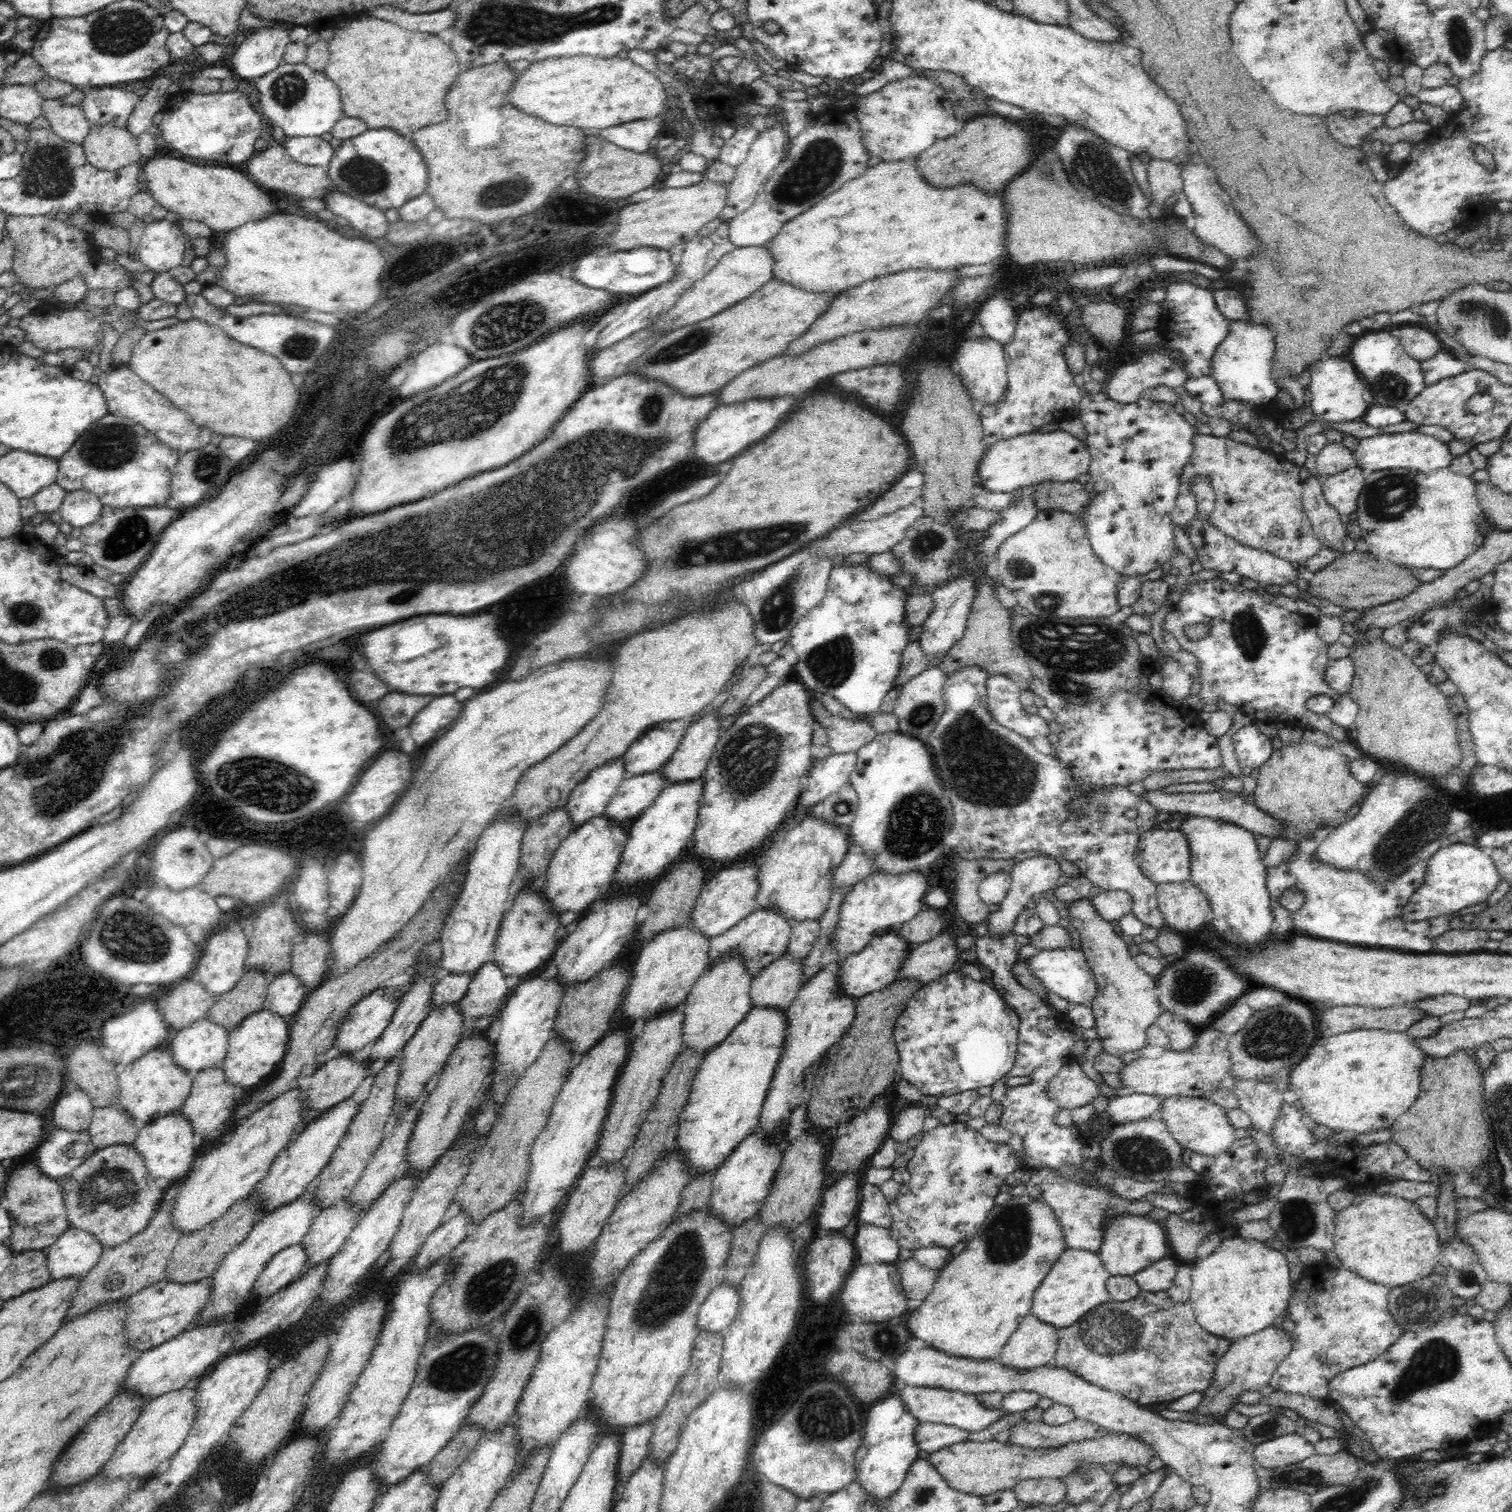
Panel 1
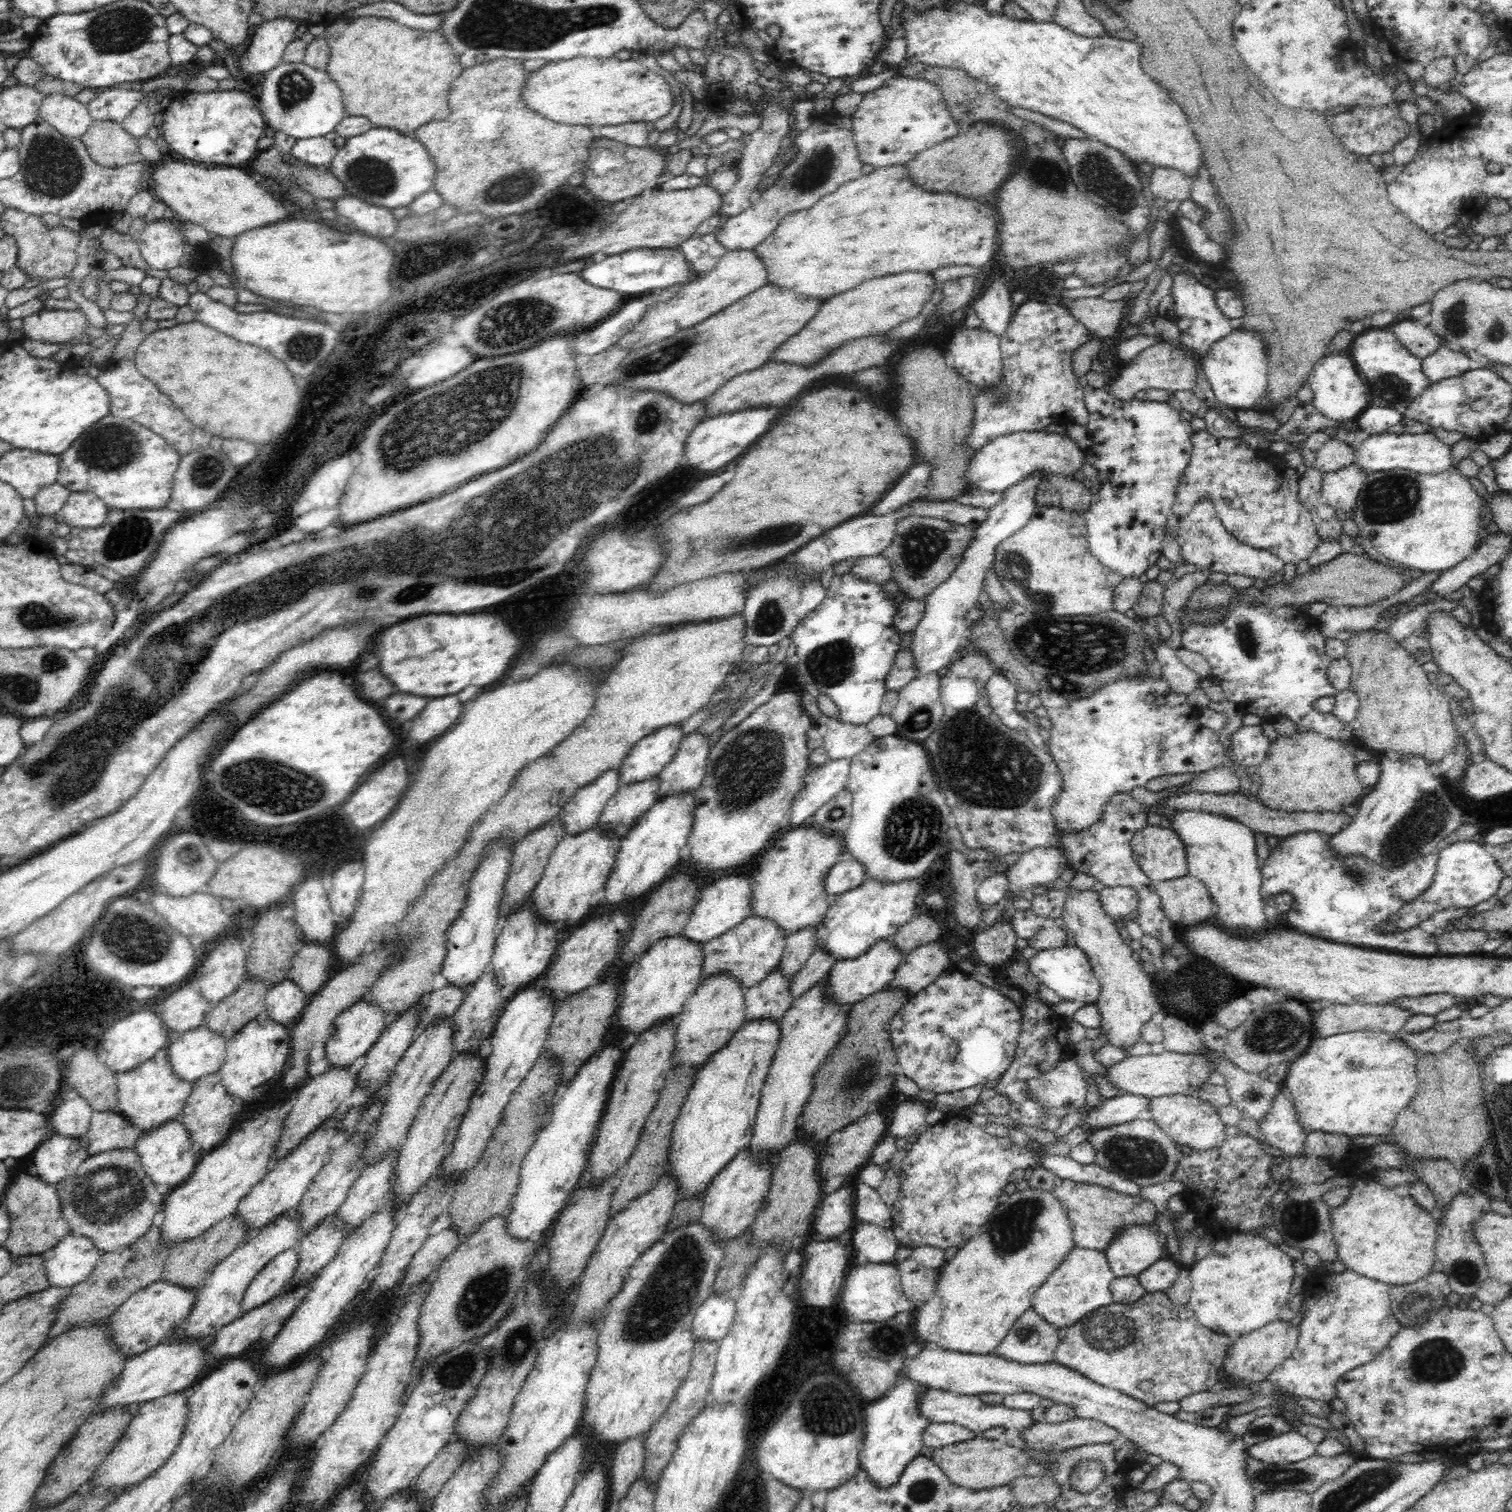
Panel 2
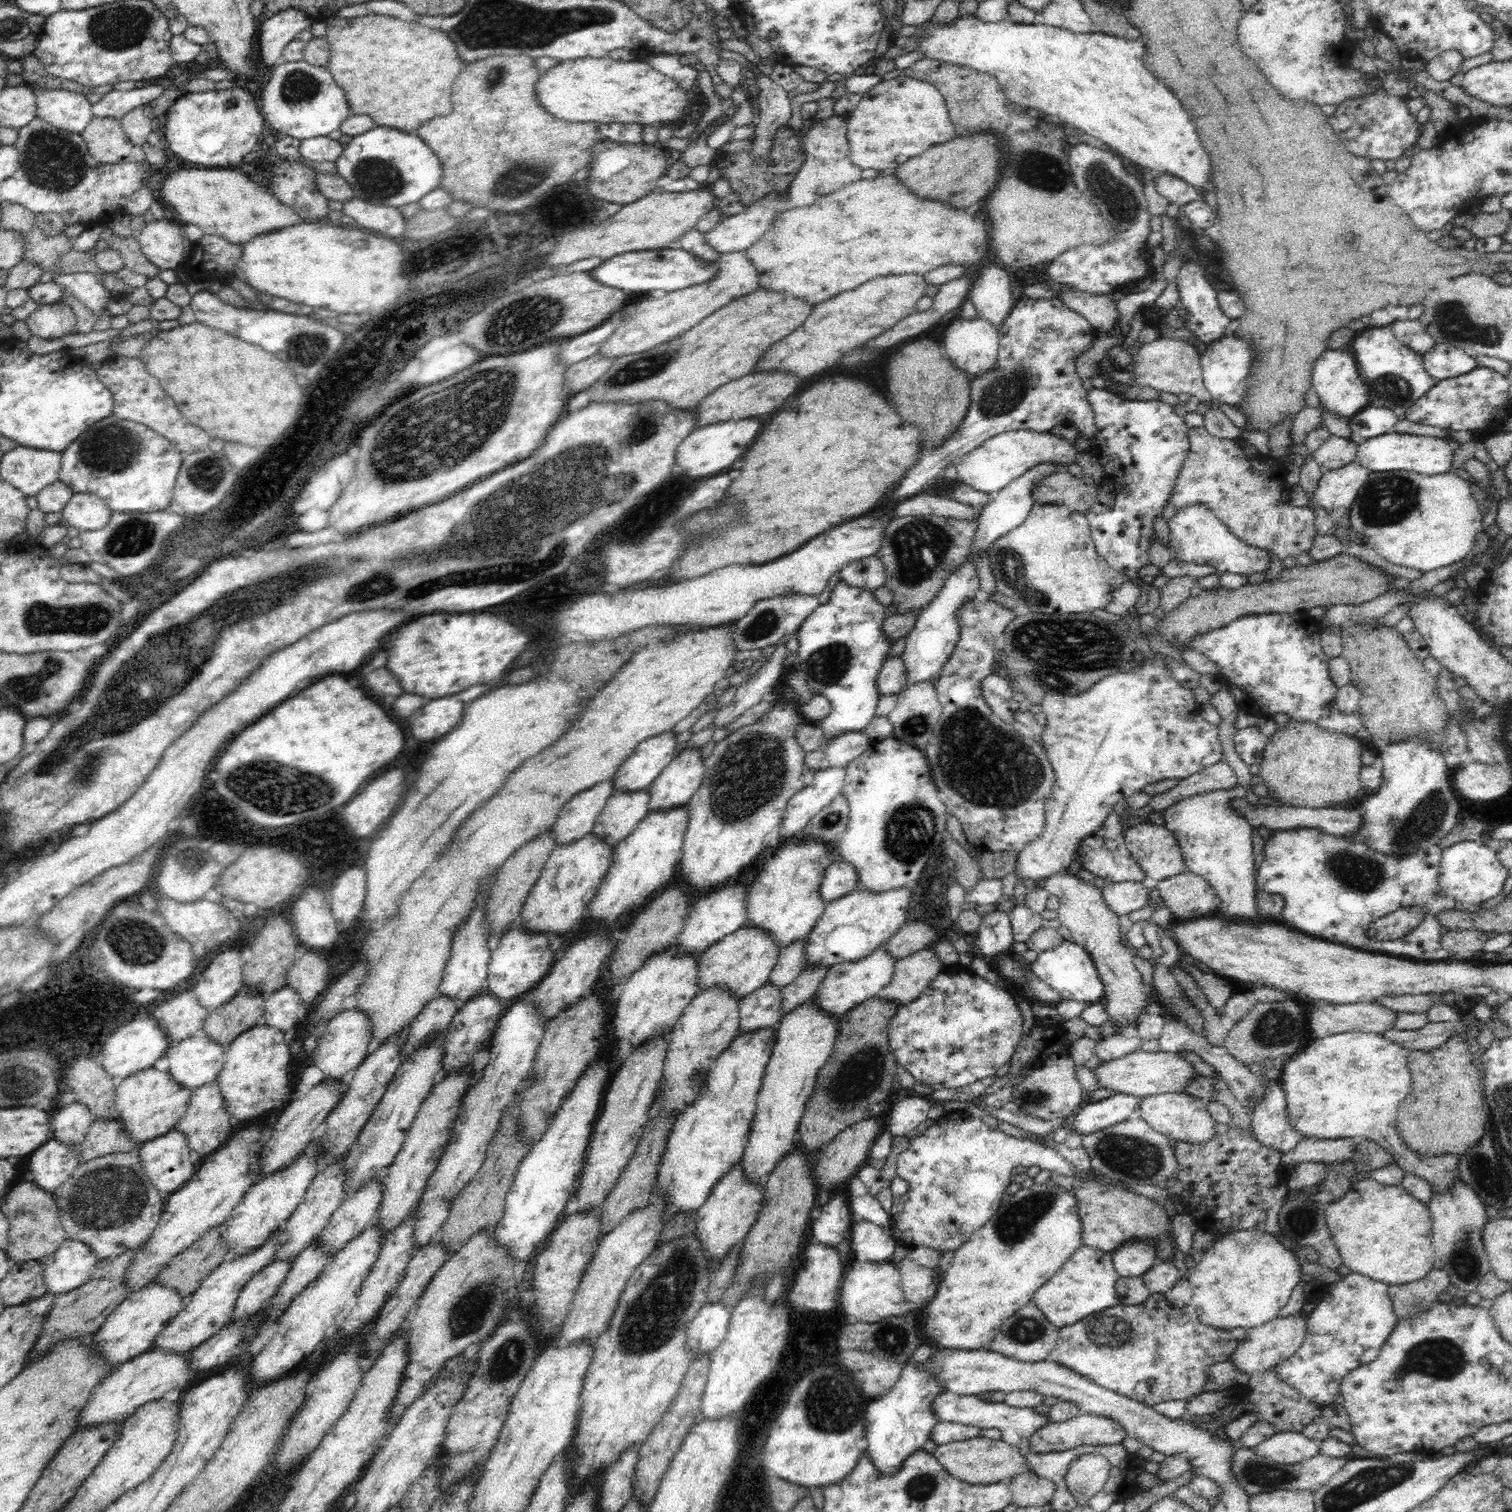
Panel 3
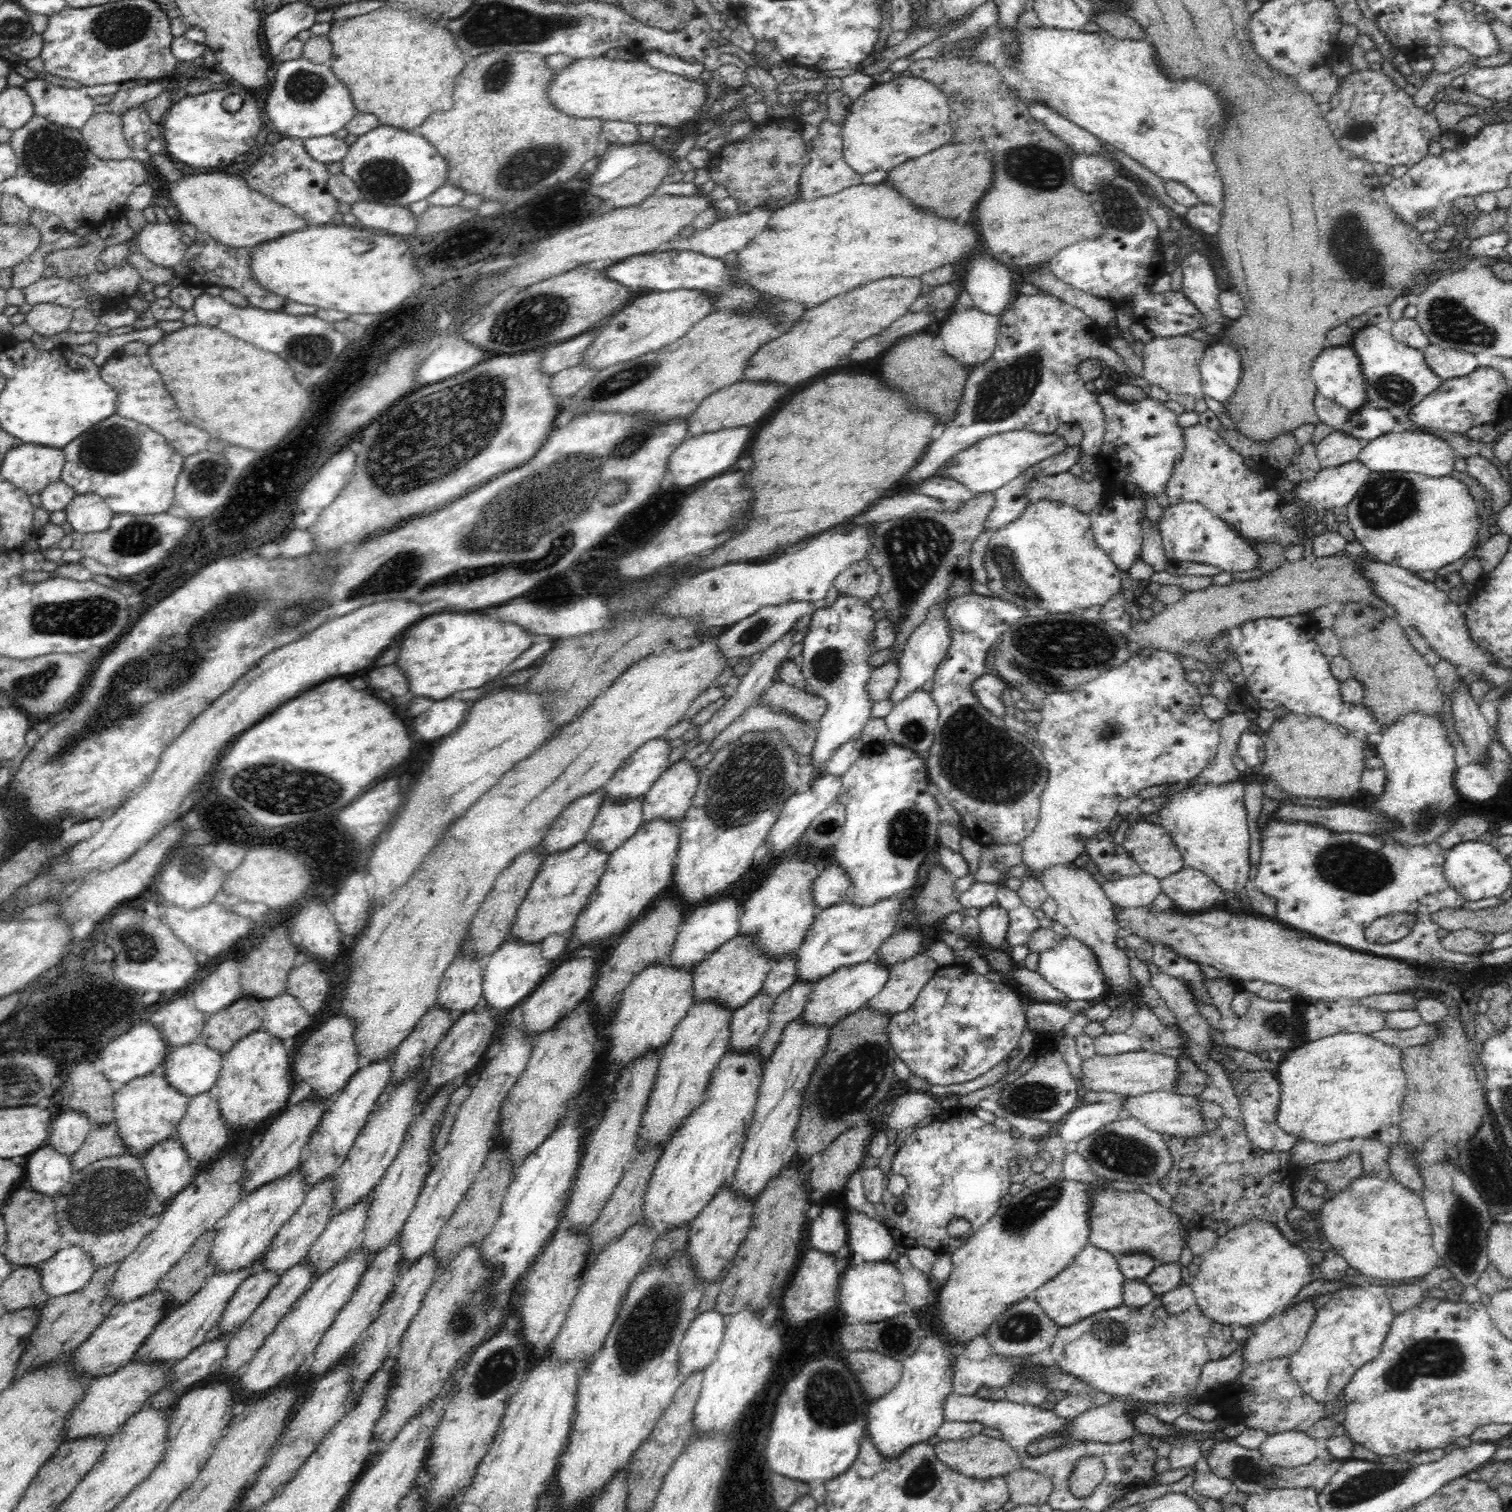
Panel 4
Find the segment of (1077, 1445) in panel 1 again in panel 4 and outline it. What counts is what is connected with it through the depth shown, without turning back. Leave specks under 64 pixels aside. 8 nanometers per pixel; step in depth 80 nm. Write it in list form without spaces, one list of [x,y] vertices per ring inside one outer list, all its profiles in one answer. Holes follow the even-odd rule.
[[[986,1431],[962,1440],[940,1440],[935,1445],[935,1453],[948,1468],[980,1480],[1005,1477],[1006,1474],[1023,1468],[1020,1455],[1010,1446],[1010,1443],[1001,1438],[994,1438]]]

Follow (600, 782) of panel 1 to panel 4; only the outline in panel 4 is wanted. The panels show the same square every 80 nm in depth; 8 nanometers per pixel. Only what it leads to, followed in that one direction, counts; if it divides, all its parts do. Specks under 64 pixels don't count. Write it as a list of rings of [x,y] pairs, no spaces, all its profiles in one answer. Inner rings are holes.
[[[602,787],[594,794],[577,799],[559,814],[540,844],[545,857],[564,852],[563,850],[582,842],[605,801],[605,796],[607,793]]]

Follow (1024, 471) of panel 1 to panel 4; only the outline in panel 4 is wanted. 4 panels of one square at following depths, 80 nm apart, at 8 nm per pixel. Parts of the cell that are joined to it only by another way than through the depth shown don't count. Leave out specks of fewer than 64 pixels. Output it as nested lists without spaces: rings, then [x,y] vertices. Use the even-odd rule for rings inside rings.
[[[1011,430],[983,438],[976,443],[975,446],[956,454],[944,466],[949,468],[948,478],[964,484],[968,490],[977,495],[984,492],[995,492],[1029,466],[1034,466],[1056,454],[1063,454],[1069,446],[1064,438],[1055,432],[1038,434],[1029,430]]]

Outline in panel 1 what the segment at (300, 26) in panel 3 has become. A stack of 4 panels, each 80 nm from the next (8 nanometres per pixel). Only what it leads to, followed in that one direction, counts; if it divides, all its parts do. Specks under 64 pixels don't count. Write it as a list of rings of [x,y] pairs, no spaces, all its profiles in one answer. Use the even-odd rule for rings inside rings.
[[[283,21],[278,23],[246,34],[232,55],[231,70],[235,77],[253,81],[283,62],[286,47],[291,43],[290,31],[281,25]]]

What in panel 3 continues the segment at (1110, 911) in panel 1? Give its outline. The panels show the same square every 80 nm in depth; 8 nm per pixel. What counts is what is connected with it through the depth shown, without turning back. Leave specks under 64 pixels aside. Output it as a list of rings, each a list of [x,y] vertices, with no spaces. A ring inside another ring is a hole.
[[[1143,881],[1105,883],[1101,891],[1108,908],[1118,916],[1124,916],[1146,906],[1152,889],[1146,888]]]

